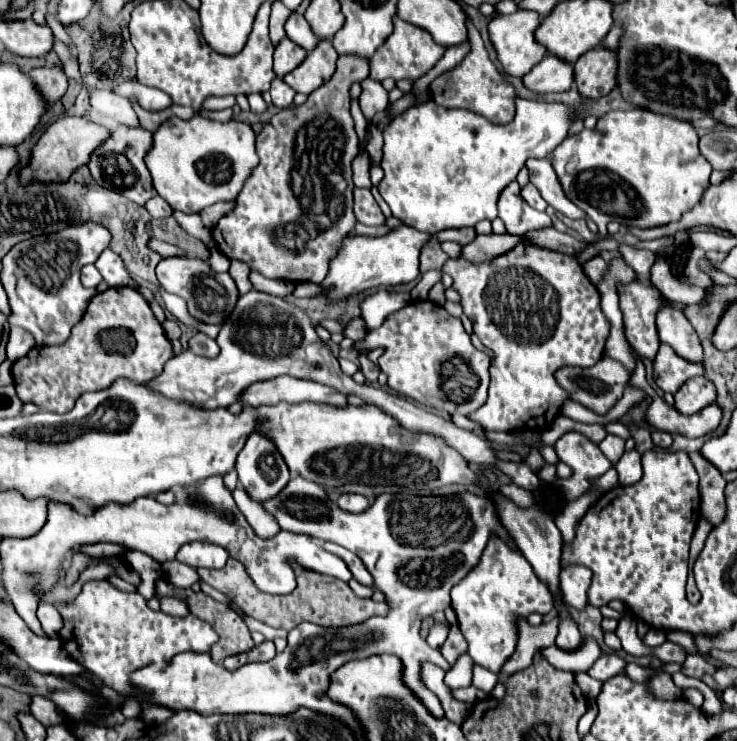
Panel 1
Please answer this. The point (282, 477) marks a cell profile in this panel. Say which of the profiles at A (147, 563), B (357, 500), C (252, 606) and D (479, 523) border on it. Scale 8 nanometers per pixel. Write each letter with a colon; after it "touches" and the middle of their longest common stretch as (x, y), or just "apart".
A: apart
B: apart
C: apart
D: touches (279, 492)

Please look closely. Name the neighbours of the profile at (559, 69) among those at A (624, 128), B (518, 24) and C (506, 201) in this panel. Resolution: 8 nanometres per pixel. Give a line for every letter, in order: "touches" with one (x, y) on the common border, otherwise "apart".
A: apart
B: touches (534, 65)
C: apart

